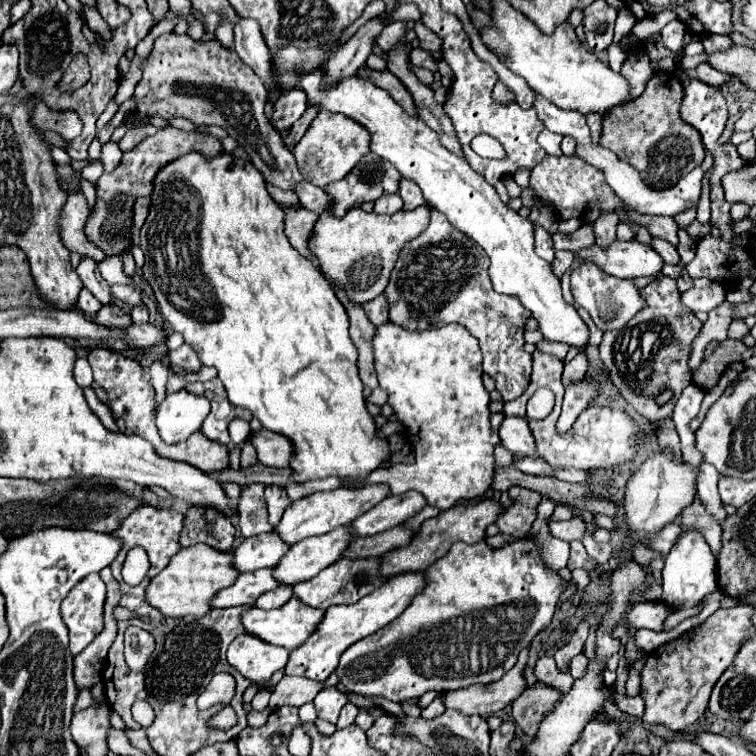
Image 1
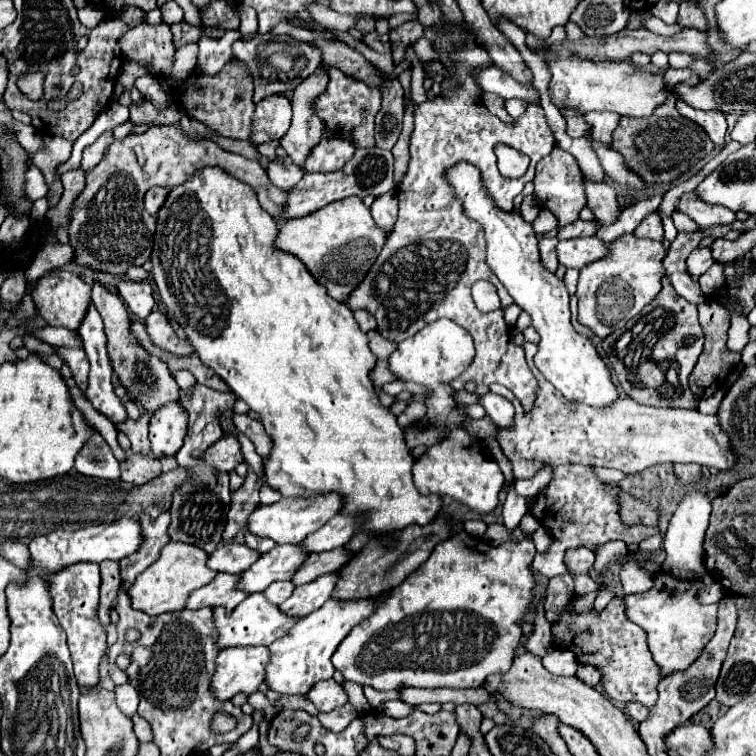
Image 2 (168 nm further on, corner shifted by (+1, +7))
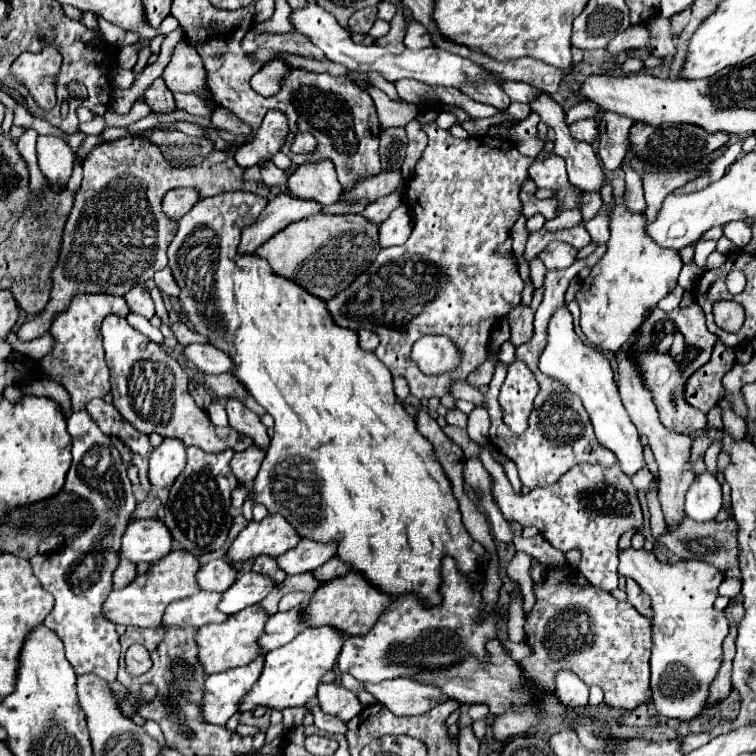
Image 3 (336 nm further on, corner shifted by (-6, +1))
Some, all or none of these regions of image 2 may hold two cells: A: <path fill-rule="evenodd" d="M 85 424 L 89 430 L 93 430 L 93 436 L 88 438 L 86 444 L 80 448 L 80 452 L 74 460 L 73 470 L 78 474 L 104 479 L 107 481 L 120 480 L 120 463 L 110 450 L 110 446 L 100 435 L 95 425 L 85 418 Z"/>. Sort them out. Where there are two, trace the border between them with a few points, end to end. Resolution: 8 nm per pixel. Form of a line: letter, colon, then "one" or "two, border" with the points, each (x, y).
A: one

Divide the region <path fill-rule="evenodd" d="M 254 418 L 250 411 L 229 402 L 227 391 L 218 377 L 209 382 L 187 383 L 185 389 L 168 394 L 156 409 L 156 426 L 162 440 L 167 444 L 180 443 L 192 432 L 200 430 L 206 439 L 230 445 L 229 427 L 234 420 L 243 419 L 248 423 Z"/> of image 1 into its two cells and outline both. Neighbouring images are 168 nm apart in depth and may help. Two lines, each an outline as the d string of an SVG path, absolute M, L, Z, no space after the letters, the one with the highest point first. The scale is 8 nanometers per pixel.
M218 377L209 382L192 382L185 386L194 395L206 396L210 402L210 412L200 428L206 439L230 445L229 427L234 420L243 419L248 423L254 418L250 411L229 402L227 391Z
M181 389L158 403L156 426L165 443L180 443L200 430L209 412L210 402L206 396Z

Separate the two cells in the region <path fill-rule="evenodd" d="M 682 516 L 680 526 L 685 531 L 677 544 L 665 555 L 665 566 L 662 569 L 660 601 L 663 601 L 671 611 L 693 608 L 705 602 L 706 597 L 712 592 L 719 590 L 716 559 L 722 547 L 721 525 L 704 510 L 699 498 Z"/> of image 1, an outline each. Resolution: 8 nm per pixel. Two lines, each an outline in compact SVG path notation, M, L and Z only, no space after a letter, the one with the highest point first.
M697 498L696 503L688 507L682 516L680 526L684 530L694 530L701 533L707 545L711 548L713 556L718 559L718 553L720 553L722 547L721 525L704 510L700 499Z
M685 530L677 544L665 555L664 561L660 601L671 611L693 608L705 602L706 597L712 592L719 590L716 559L701 533Z

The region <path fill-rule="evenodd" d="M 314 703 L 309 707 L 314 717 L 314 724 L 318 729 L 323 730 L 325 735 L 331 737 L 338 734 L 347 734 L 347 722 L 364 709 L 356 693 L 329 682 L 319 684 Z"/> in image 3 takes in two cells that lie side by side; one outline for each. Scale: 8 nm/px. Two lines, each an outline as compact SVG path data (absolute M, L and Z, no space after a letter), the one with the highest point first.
M329 682L319 684L314 703L320 707L323 714L343 719L346 722L364 709L356 693Z
M313 704L309 707L314 717L314 724L318 729L323 730L325 735L344 735L347 734L347 722L343 719L331 715L323 714L320 707Z

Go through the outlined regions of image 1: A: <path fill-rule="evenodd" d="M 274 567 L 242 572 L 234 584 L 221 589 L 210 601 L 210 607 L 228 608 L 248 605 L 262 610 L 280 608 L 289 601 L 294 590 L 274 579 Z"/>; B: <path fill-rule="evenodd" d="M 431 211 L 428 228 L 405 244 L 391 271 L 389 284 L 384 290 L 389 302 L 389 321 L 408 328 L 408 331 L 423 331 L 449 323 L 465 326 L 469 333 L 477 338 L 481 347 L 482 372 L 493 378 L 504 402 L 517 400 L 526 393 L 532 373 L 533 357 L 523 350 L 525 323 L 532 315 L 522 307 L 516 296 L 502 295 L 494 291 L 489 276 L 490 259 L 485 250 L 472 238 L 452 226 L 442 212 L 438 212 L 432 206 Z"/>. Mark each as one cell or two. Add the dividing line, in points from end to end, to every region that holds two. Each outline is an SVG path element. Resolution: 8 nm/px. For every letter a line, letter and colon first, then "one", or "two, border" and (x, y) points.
A: two, border (284, 585), (265, 591), (254, 602), (254, 605)
B: one

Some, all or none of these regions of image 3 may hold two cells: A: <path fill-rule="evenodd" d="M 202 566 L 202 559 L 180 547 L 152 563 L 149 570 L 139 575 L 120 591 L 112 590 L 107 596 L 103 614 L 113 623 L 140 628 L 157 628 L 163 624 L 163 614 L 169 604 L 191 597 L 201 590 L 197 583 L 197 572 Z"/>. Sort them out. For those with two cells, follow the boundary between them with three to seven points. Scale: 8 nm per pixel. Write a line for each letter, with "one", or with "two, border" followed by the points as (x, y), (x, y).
A: one

